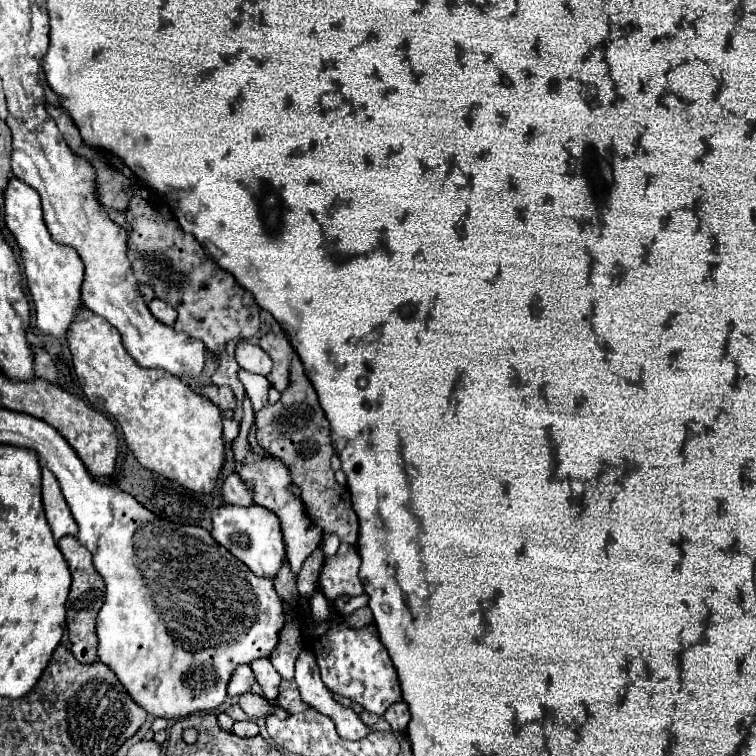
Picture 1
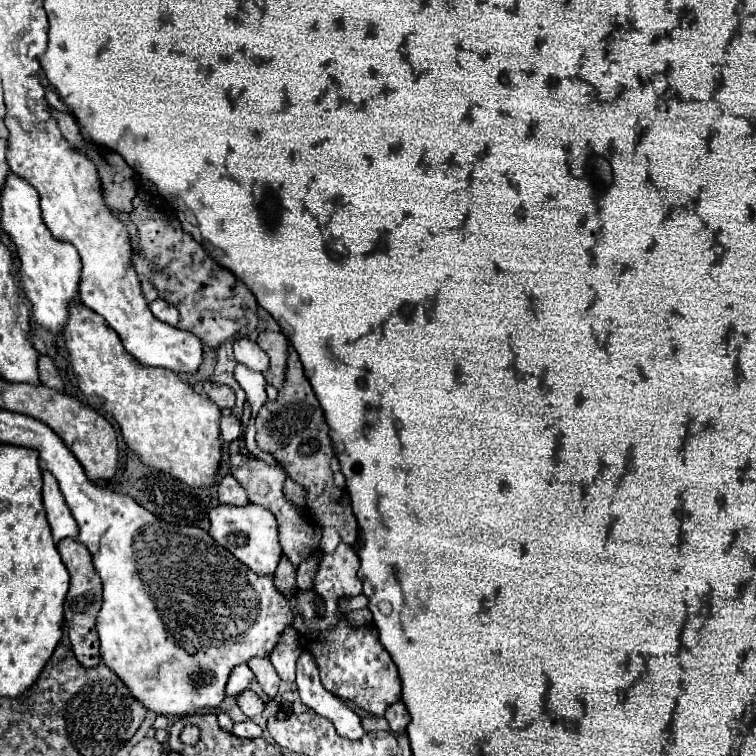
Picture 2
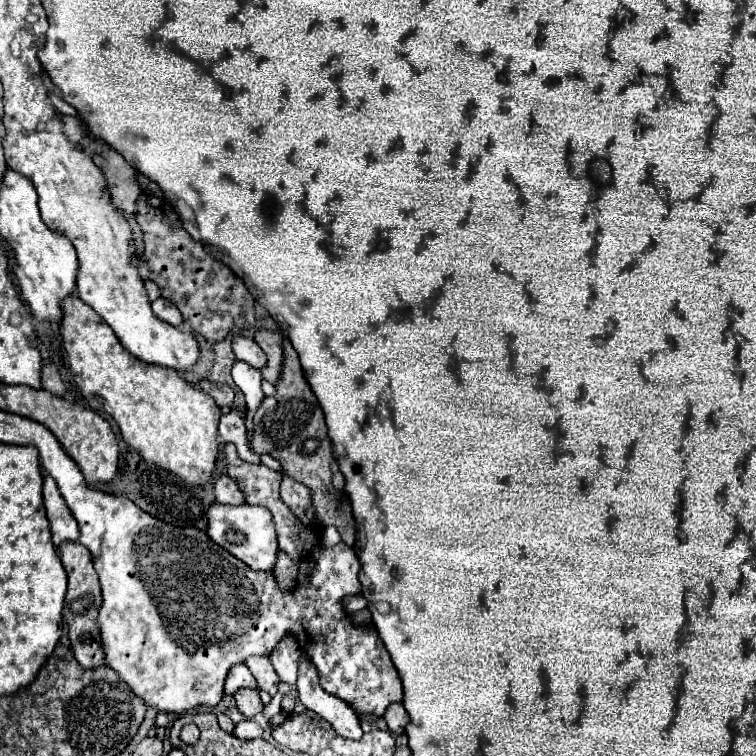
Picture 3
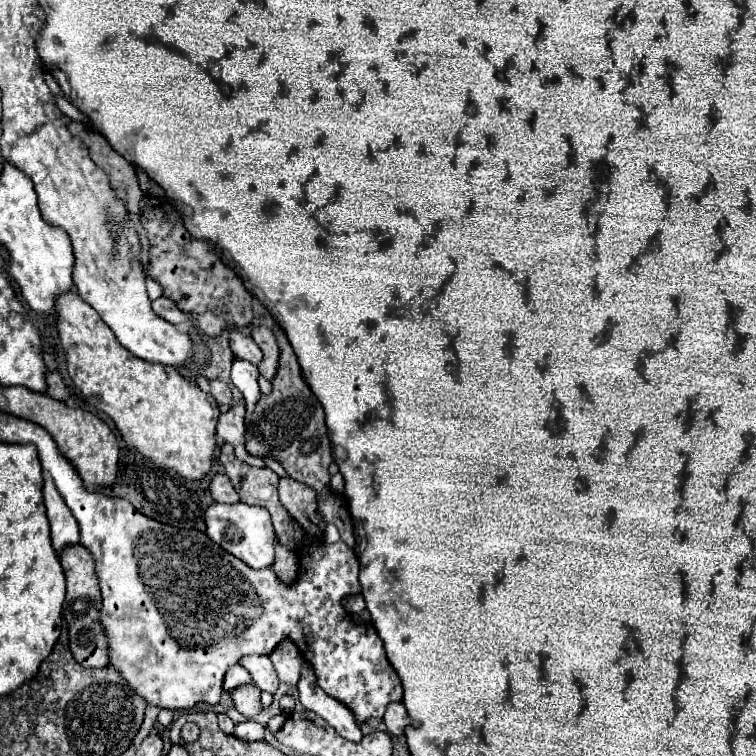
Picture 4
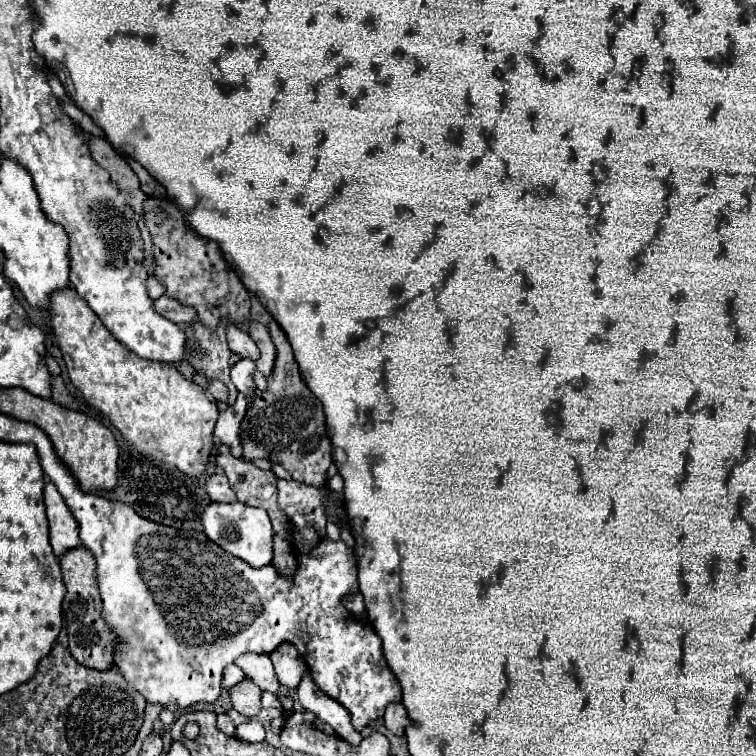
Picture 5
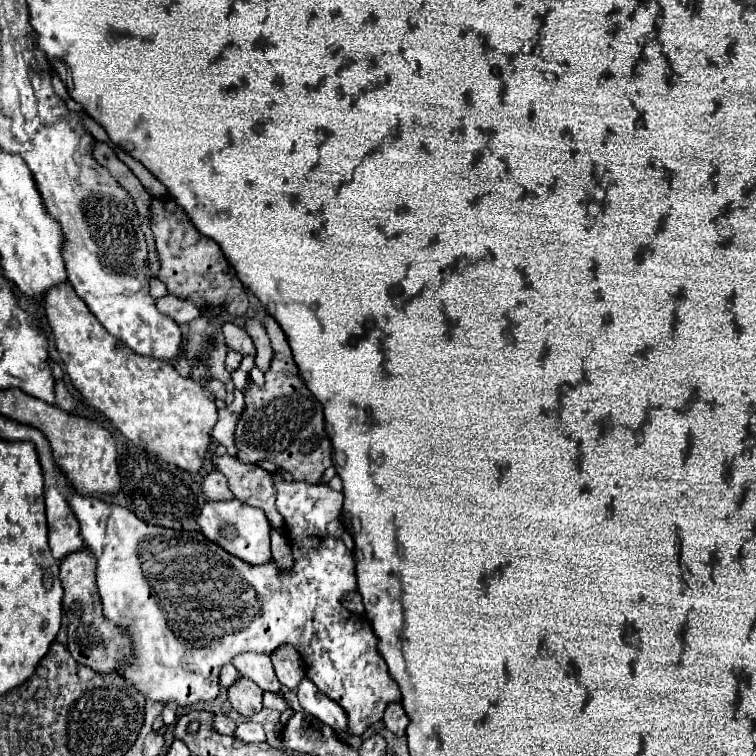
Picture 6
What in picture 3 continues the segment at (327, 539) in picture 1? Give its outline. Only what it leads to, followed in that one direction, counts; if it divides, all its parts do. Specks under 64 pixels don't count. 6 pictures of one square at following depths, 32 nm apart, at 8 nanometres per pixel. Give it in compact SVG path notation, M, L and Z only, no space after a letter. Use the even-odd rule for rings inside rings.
M326 526L324 532L322 532L322 544L324 544L326 548L332 548L332 546L338 544L338 542L340 542L340 534L338 534L336 527Z

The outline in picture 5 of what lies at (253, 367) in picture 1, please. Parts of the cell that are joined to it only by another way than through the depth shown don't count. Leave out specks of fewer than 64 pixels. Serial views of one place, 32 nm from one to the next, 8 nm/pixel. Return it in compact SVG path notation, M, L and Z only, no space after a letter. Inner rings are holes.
M228 324L226 326L226 340L228 340L228 348L236 354L240 354L242 358L252 358L258 360L260 352L254 344L254 340L248 336L248 332L240 330L236 324Z

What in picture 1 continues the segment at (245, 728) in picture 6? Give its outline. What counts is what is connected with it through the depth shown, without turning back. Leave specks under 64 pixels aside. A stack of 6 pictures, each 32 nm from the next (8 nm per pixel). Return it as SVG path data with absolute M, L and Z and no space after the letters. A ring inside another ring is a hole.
M246 720L246 722L234 722L232 732L234 732L236 736L242 736L242 738L250 738L250 736L258 736L258 734L260 734L256 722L252 722L252 720Z

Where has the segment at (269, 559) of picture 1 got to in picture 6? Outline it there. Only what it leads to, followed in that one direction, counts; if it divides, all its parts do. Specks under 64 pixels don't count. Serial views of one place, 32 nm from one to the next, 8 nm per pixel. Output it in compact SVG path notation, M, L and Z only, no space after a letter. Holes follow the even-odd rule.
M228 500L228 502L206 502L196 516L196 522L200 526L200 532L224 548L228 554L242 558L250 564L264 564L272 558L270 554L270 522L260 512L260 508L252 508L240 500Z

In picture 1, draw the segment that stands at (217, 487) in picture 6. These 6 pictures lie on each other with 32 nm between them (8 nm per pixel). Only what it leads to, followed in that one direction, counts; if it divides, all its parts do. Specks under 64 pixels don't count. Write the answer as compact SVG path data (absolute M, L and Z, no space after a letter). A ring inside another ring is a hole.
M230 474L224 484L222 484L222 500L224 504L236 504L236 506L252 506L252 496L250 496L250 490L246 488L246 484L236 476L236 474Z

